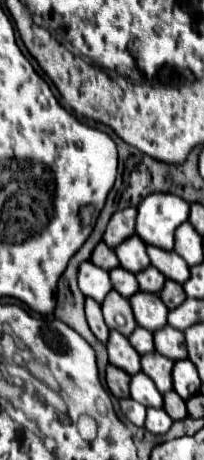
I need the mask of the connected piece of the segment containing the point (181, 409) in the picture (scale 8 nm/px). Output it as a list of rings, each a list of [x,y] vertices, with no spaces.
[[[168,392],[164,396],[164,410],[166,410],[166,414],[170,414],[172,420],[182,420],[188,416],[186,402],[176,392]]]

